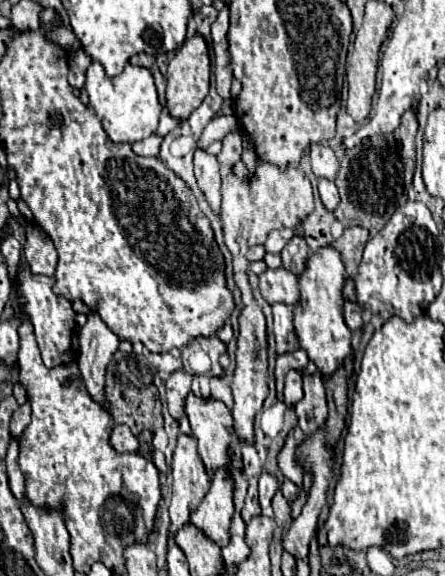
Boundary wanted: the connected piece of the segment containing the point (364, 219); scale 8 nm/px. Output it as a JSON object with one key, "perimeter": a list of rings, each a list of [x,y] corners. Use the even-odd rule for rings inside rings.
{"perimeter":[[[408,110],[402,116],[402,124],[396,132],[388,136],[368,138],[362,142],[362,146],[352,150],[340,150],[334,146],[336,156],[340,158],[340,170],[336,176],[336,186],[340,192],[342,202],[334,210],[334,216],[344,226],[362,226],[372,234],[376,230],[384,228],[384,222],[394,214],[394,210],[400,206],[402,200],[406,200],[404,190],[404,178],[410,178],[414,174],[414,136],[416,136],[416,114]]]}

